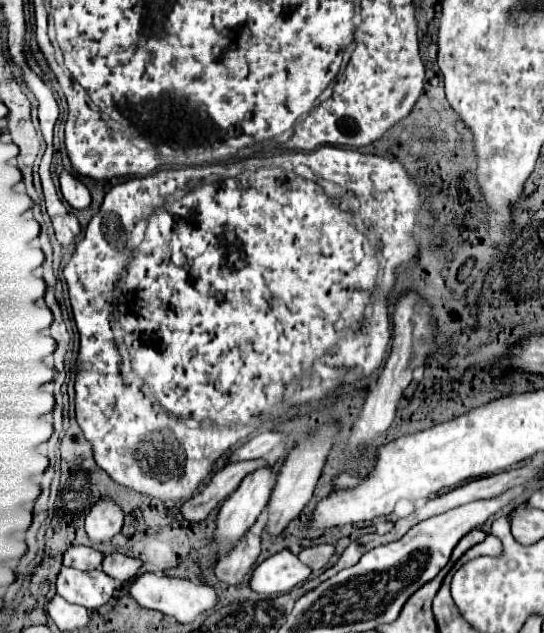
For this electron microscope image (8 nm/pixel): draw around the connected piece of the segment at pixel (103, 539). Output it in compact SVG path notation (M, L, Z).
M100 499L86 517L86 535L92 543L110 543L122 531L122 521L122 509L110 499Z

